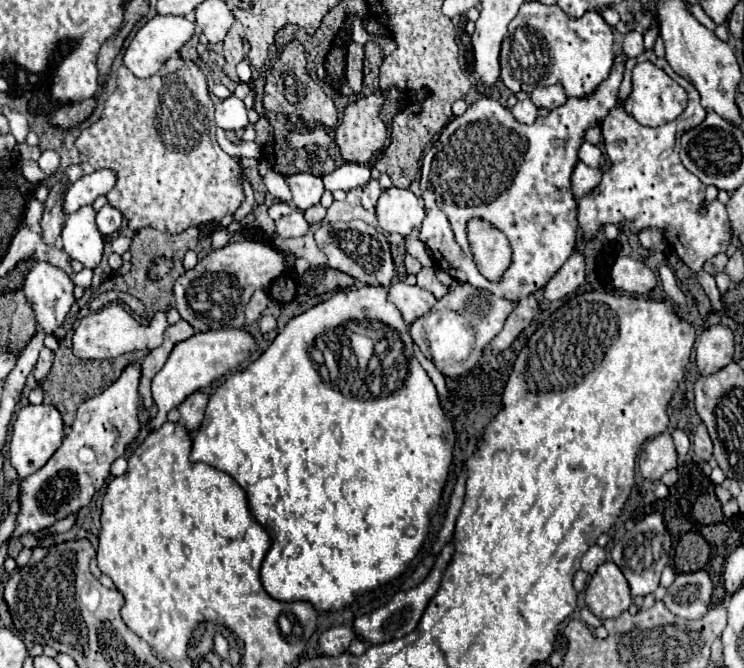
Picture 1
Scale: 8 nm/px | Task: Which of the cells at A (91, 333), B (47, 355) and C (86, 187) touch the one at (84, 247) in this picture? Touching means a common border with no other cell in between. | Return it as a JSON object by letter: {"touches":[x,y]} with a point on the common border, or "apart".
{"A":"apart","B":"apart","C":{"touches":[78,209]}}

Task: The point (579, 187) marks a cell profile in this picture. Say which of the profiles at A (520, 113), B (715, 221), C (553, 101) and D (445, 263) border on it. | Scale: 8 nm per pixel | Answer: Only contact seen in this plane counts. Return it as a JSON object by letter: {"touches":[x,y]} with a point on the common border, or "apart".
{"A":"apart","B":{"touches":[594,187]},"C":"apart","D":{"touches":[570,181]}}

